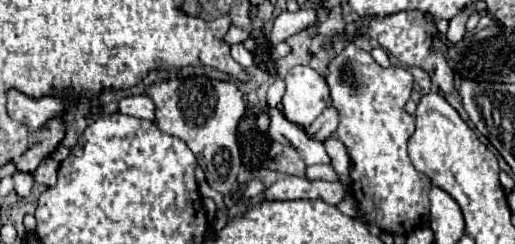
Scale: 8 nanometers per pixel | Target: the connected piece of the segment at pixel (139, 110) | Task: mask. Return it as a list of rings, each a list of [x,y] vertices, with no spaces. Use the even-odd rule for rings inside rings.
[[[148,96],[122,98],[118,108],[120,108],[120,114],[128,114],[128,116],[134,116],[134,118],[144,118],[144,120],[150,120],[150,122],[154,122],[154,118],[156,118],[154,102]]]

